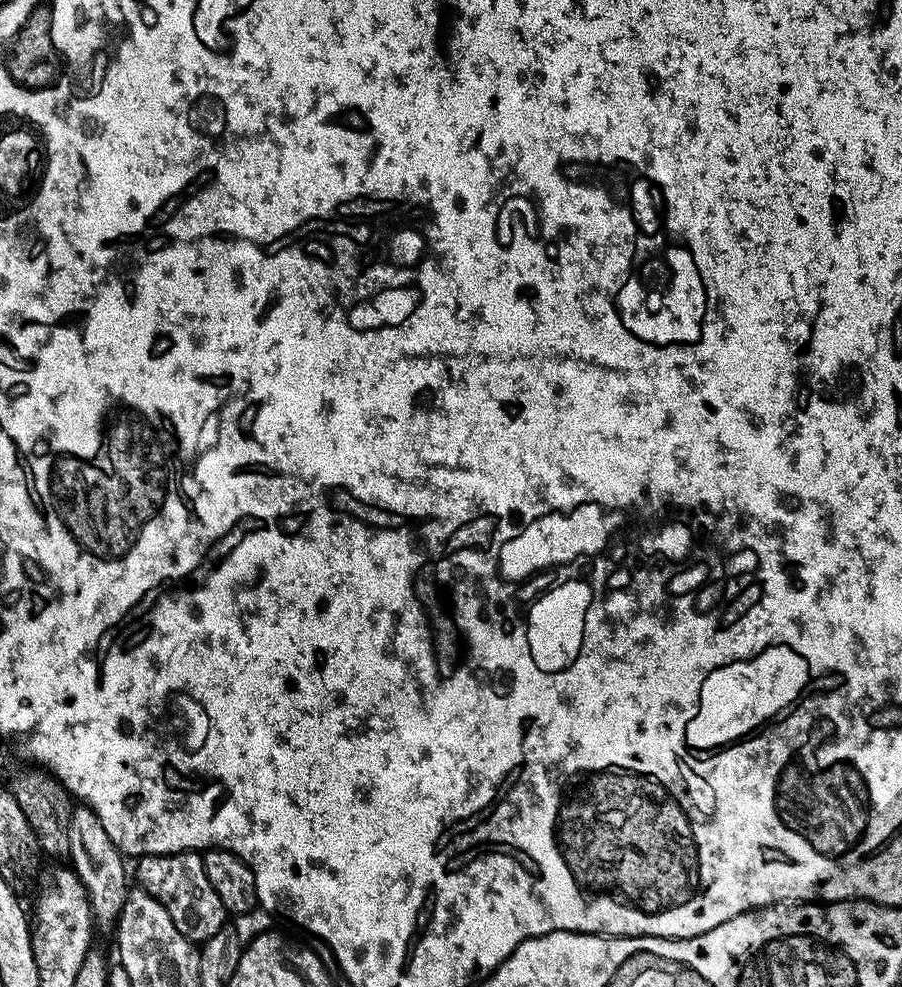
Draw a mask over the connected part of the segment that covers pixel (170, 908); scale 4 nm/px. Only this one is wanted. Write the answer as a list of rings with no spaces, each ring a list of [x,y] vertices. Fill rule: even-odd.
[[[199,851],[142,856],[135,864],[135,883],[163,906],[166,914],[170,914],[170,922],[178,926],[178,930],[186,939],[203,942],[226,927],[222,898],[214,894],[214,886],[210,886],[210,878],[206,878],[204,858]]]

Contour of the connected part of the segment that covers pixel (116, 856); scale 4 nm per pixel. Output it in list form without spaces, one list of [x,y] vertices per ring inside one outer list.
[[[87,806],[73,807],[70,818],[70,834],[72,835],[71,867],[76,869],[80,881],[86,886],[88,901],[92,906],[92,919],[97,925],[115,925],[120,918],[120,911],[130,891],[130,872],[124,869],[125,857],[110,842],[110,834],[106,834],[102,822],[98,822],[98,814]]]

